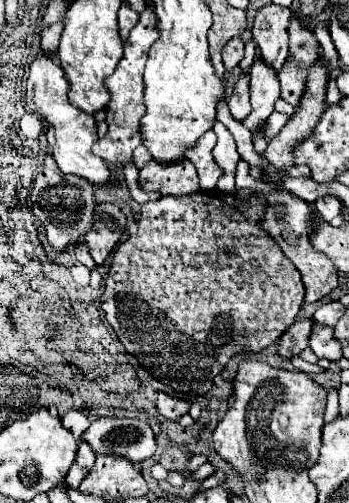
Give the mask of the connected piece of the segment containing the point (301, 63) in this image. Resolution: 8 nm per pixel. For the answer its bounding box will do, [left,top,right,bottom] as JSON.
[279,16,323,108]

